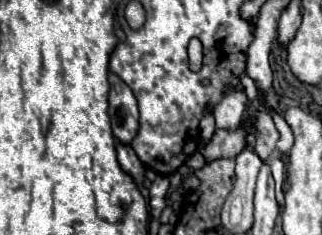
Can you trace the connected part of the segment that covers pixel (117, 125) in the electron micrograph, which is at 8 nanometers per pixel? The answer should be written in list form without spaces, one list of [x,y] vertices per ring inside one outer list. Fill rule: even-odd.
[[[109,72],[109,118],[113,134],[123,144],[129,144],[139,128],[137,100],[131,88],[113,72]]]

